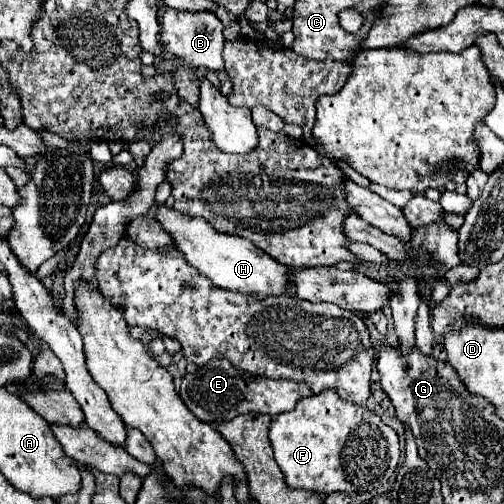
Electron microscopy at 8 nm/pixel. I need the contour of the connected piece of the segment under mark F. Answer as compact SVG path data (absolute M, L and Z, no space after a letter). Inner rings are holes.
M325 389L319 395L305 397L297 403L293 411L277 415L277 419L271 423L269 439L275 451L275 461L281 467L289 487L307 489L321 495L329 495L333 491L341 491L341 493L373 491L393 475L399 463L397 433L389 425L385 425L379 415L341 399L333 389Z

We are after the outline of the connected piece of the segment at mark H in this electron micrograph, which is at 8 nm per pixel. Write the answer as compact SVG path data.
M155 203L157 223L169 231L175 247L185 255L187 263L193 265L199 273L203 273L209 281L213 281L221 289L231 289L239 293L255 293L257 297L267 295L283 295L289 285L289 267L277 263L269 255L265 255L259 247L249 243L245 237L219 233L201 217L187 217L167 207L165 203Z

